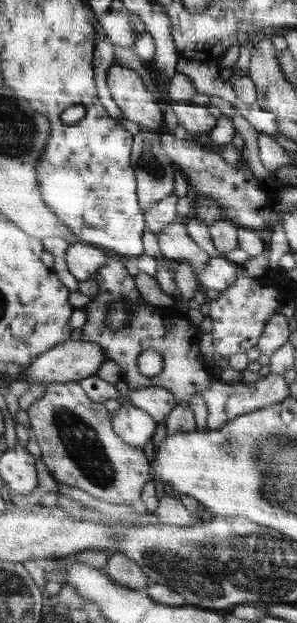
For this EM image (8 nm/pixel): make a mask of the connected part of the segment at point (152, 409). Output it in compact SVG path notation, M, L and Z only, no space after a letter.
M159 386L142 387L129 391L129 401L123 404L131 404L146 411L156 422L161 422L167 414L178 405L178 399L165 388Z

